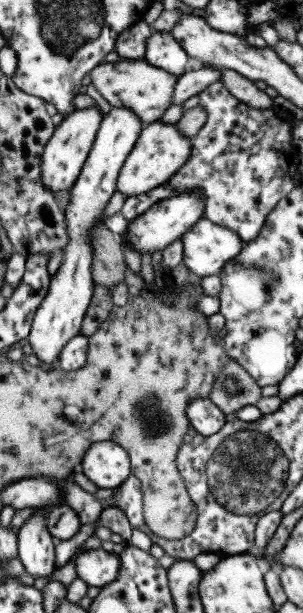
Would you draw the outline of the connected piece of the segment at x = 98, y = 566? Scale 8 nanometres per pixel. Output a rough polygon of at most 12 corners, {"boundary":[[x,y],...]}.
{"boundary":[[80,551],[77,576],[101,589],[118,578],[117,554]]}

